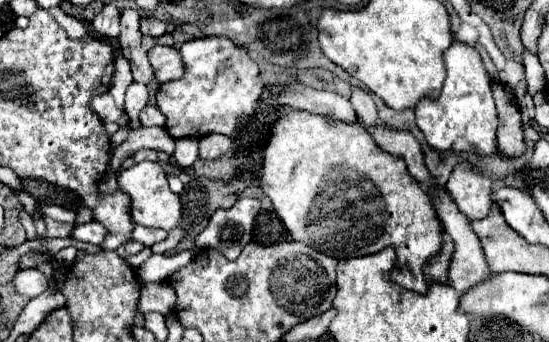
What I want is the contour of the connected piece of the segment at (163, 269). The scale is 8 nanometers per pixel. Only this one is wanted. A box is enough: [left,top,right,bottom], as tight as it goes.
[142,250,192,284]

